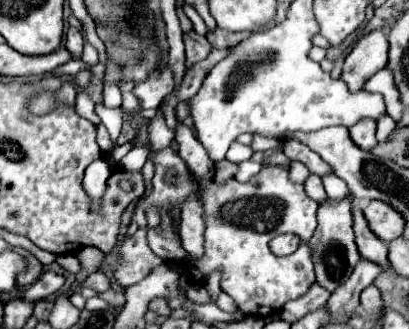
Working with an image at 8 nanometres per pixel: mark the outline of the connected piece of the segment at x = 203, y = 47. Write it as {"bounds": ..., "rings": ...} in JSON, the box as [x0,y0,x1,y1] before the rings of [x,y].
{"bounds":[184,31,212,67],"rings":[[[190,31],[184,35],[184,45],[186,45],[186,67],[192,67],[194,63],[206,59],[212,51],[212,45],[204,35],[198,35],[196,31]]]}

